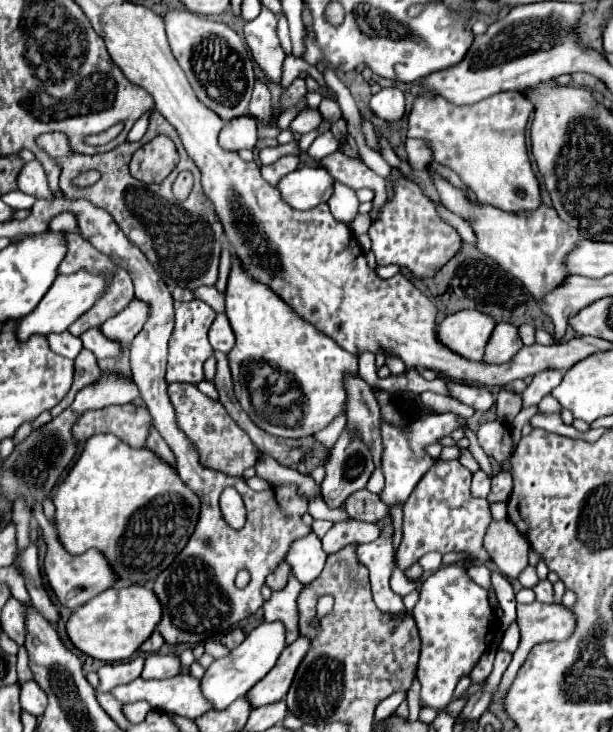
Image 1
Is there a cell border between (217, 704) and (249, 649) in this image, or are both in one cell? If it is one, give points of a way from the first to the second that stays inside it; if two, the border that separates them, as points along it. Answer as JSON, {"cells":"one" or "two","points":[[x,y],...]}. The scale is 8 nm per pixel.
{"cells":"one","points":[[244,675]]}

